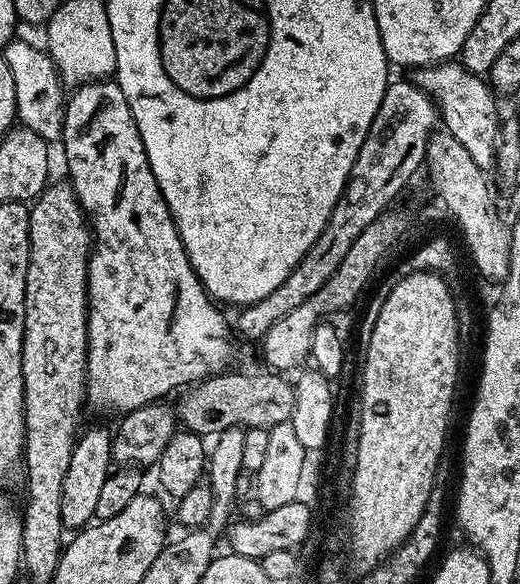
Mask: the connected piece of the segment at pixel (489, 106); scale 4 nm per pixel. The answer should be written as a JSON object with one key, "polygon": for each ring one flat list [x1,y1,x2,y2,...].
{"polygon":[[457,59,413,69,412,83,421,92,429,94,438,109,441,127,468,150,476,166,483,170,493,169,500,115,494,101,496,93,489,83,479,73,467,70]]}

